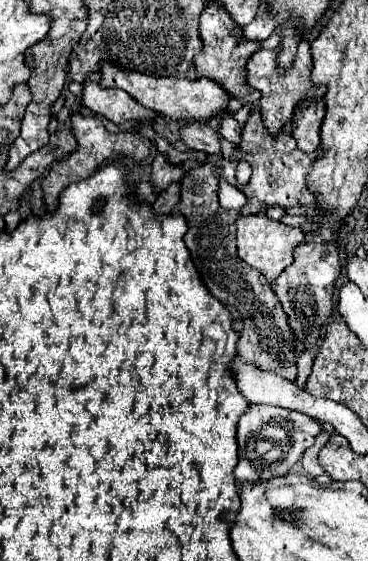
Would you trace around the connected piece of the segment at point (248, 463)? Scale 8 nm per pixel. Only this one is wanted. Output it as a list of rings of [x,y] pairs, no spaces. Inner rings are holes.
[[[250,405],[240,417],[236,427],[238,439],[238,465],[234,469],[236,481],[268,481],[278,475],[286,475],[300,455],[314,443],[314,437],[322,431],[316,419],[302,413],[288,411],[274,405]]]

